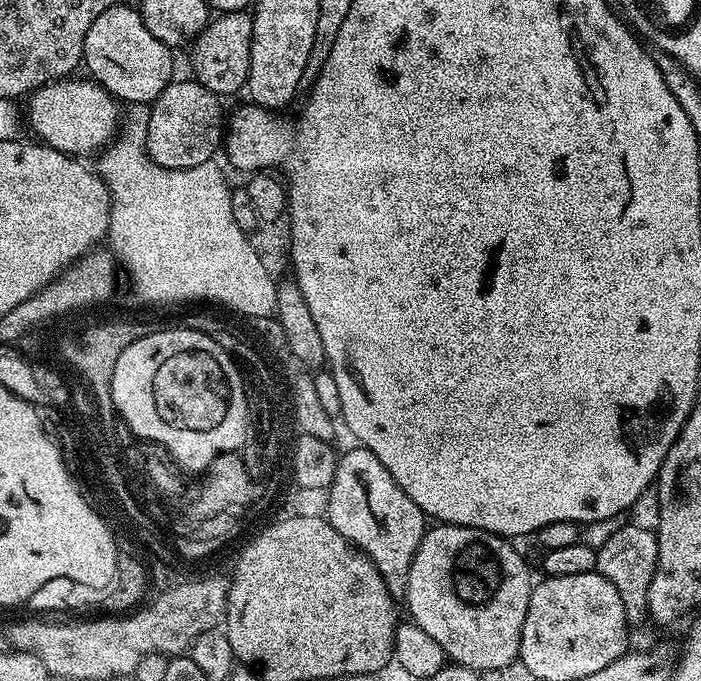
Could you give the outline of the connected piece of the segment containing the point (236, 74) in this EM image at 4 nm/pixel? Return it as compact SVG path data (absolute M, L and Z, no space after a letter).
M225 12L209 19L207 26L200 31L194 43L191 45L192 64L196 67L195 79L202 86L216 93L221 98L232 96L236 91L243 89L248 83L248 71L250 70L250 42L252 41L252 12Z

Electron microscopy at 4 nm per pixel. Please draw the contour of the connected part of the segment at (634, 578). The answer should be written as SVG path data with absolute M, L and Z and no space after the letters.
M640 524L613 527L610 538L596 549L596 571L612 583L614 590L618 590L618 598L622 598L629 625L636 626L649 619L648 595L657 562L658 542L655 531L651 527L643 528Z

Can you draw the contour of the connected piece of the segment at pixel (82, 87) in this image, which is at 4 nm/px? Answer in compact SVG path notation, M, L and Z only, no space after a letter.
M65 78L43 84L27 97L28 124L39 139L67 156L87 157L87 152L99 153L113 143L120 124L120 108L115 96L91 78Z

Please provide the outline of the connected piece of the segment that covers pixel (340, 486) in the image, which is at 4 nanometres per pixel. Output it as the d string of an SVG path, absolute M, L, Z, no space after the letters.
M352 446L345 456L343 453L337 459L336 473L326 496L328 523L372 561L394 598L403 597L408 590L414 554L426 531L424 511L390 478L390 470L386 470L370 450L359 446Z

